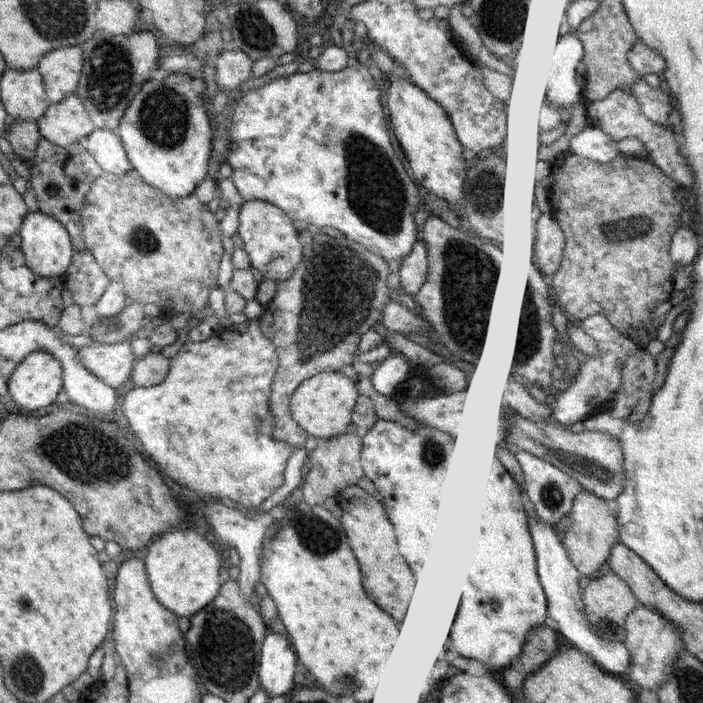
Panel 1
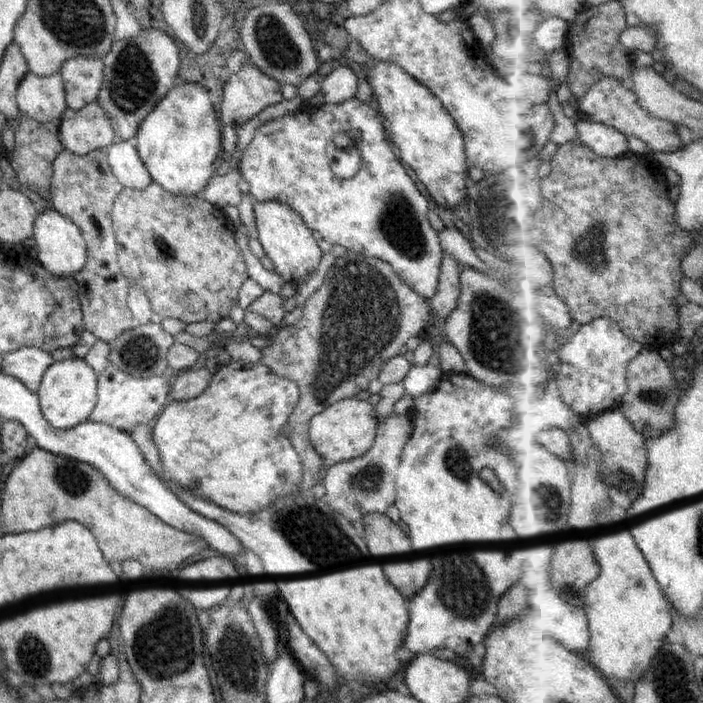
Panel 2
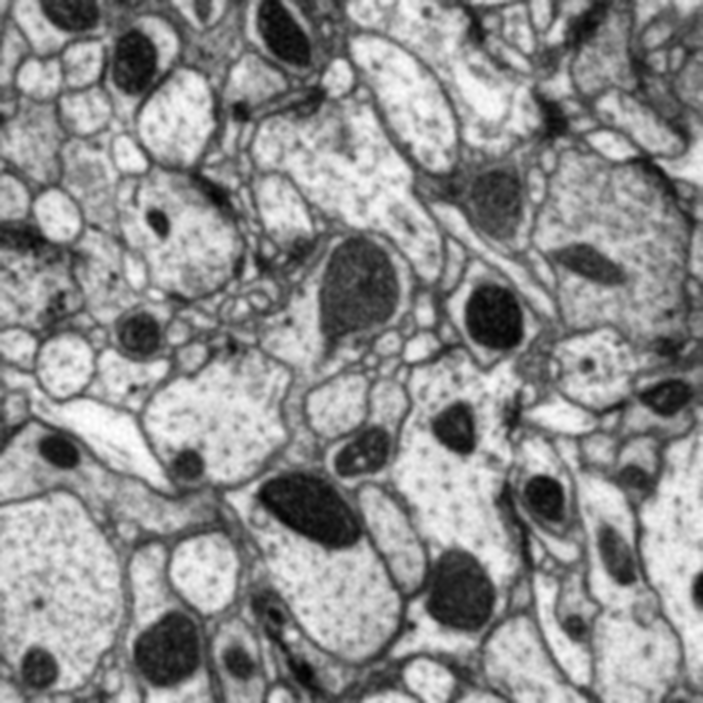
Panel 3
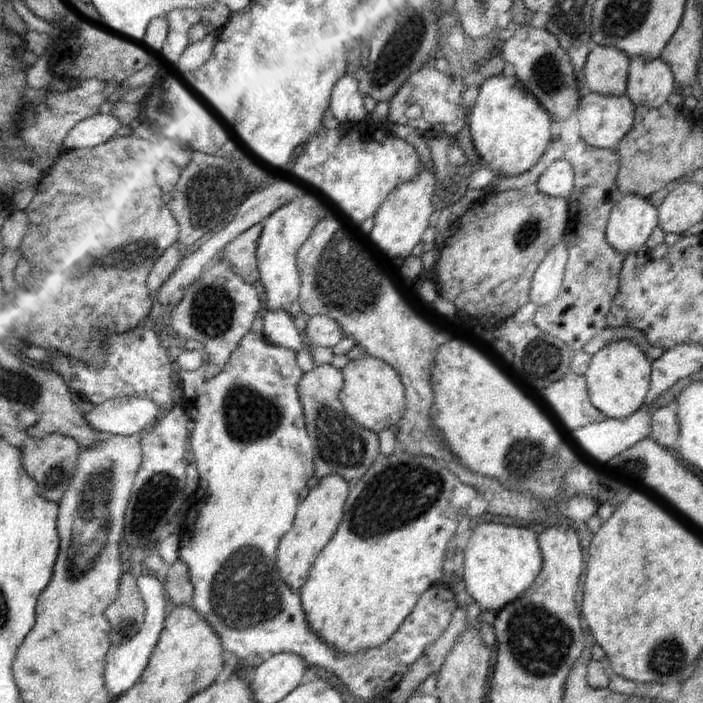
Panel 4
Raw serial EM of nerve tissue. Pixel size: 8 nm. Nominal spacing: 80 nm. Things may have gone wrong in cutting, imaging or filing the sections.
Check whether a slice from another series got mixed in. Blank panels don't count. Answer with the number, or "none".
none

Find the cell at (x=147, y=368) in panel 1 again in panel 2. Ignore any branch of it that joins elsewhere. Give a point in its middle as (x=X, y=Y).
(x=189, y=384)

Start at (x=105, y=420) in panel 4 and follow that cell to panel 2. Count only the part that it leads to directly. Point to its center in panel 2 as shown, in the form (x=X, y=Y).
(x=550, y=413)

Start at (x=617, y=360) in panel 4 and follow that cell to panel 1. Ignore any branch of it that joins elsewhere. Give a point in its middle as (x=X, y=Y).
(x=37, y=381)

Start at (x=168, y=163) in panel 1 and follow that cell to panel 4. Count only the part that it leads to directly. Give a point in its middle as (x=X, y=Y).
(x=511, y=132)

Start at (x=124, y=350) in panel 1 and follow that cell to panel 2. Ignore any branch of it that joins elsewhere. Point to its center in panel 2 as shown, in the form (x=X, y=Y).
(x=123, y=400)

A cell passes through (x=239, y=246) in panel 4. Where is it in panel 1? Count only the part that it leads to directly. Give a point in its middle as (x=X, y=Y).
(x=413, y=274)

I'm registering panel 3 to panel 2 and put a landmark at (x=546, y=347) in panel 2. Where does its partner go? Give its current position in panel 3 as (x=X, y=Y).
(x=547, y=347)

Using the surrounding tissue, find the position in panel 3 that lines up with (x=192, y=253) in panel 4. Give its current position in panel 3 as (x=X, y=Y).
(x=515, y=262)

